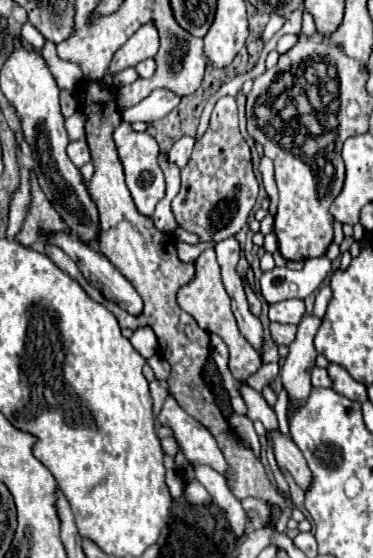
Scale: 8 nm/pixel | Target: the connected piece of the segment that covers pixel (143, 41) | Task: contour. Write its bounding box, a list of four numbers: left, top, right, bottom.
[102,20,160,88]

